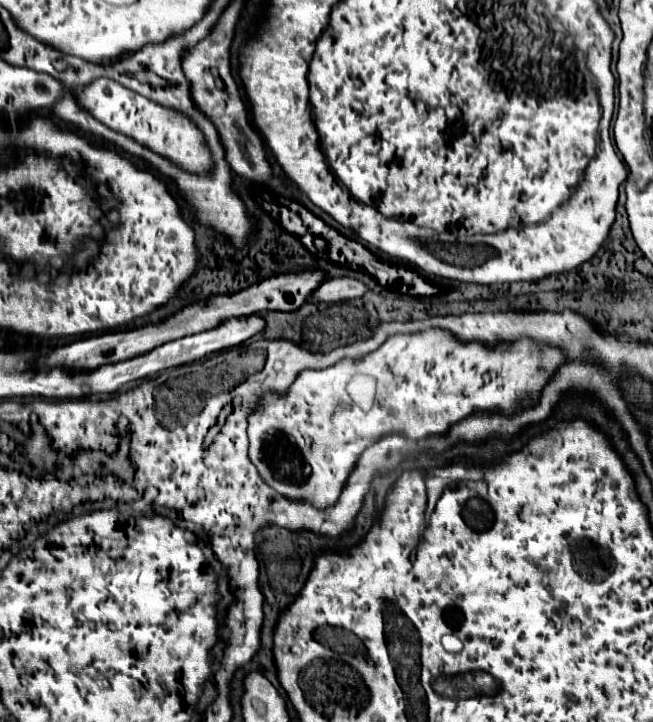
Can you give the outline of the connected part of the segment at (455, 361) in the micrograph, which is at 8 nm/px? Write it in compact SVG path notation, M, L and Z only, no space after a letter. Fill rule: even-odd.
M441 330L395 334L387 338L387 342L379 350L367 354L367 358L359 362L343 360L327 370L305 370L305 374L299 374L285 396L261 396L259 410L249 418L249 458L255 462L263 480L279 494L287 494L289 498L307 498L313 506L325 508L337 502L355 462L359 460L363 450L371 446L371 442L379 436L395 430L419 440L429 434L447 432L451 424L475 410L513 414L517 408L537 402L543 384L547 384L553 370L563 362L565 356L561 354L561 350L539 346L535 342L515 342L515 346L511 348L507 348L507 344L501 344L491 350L477 342L455 342L451 334L443 334ZM355 374L373 376L377 382L375 400L369 412L363 412L345 390L347 378Z

